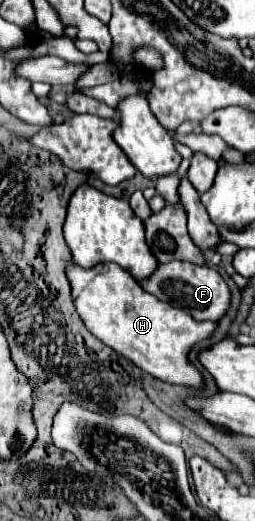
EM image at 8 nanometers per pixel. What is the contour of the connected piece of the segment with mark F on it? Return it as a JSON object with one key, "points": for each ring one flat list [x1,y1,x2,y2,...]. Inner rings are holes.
{"points":[[170,261,166,265,160,265,158,271,154,275,150,275,150,279,146,279,146,283,140,283,140,285,148,293,154,293,160,301,180,307,196,319,220,321,228,313,230,301,232,301,232,293,228,289,226,281,222,279,222,275,216,273,216,269,198,267,198,265,186,263,186,261]]}

